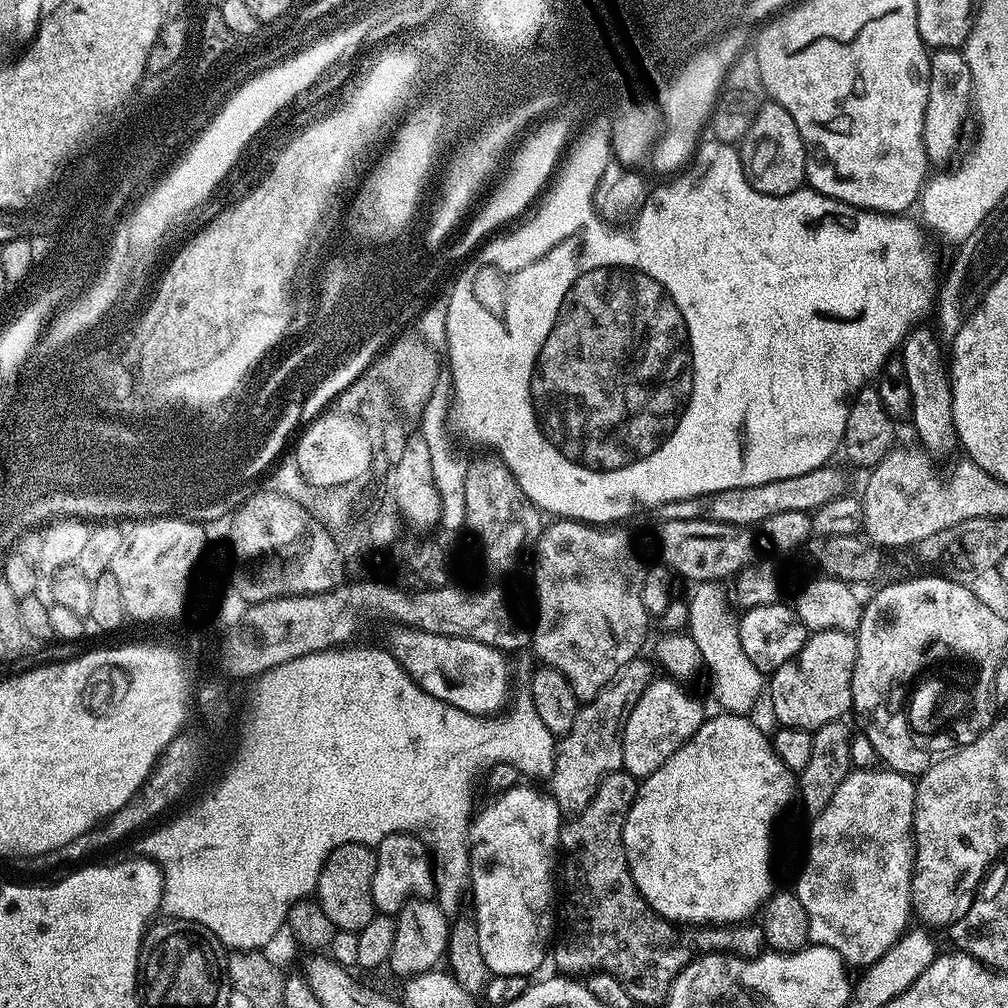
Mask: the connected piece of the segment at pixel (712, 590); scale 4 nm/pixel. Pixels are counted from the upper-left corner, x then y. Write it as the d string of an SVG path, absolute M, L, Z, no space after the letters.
M719 580L699 581L688 598L688 633L698 646L701 663L708 668L712 680L712 692L725 712L749 715L766 690L765 675L747 657L741 644L739 627L728 623L726 612L730 609L727 585Z

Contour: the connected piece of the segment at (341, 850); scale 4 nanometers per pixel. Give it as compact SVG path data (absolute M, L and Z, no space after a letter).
M343 844L326 858L318 874L314 896L322 910L326 910L326 918L330 918L339 931L360 932L377 914L376 903L372 900L375 869L376 853L367 844Z

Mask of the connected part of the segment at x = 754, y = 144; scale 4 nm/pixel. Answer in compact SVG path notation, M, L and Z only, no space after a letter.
M775 102L761 103L744 139L738 145L738 158L744 167L746 178L754 190L767 196L785 196L796 192L805 183L804 143L798 134L798 126L786 110Z

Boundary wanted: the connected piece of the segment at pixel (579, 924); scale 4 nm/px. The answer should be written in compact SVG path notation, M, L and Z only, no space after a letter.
M623 770L619 772L611 772L606 778L602 778L602 782L598 786L598 790L594 794L594 798L590 798L590 802L581 810L571 817L572 820L563 825L560 830L560 848L562 852L562 872L564 868L564 888L562 884L562 892L564 896L564 933L559 936L554 944L554 956L556 952L556 964L561 973L564 974L580 974L576 972L584 972L583 974L591 974L595 971L605 972L614 978L618 978L618 982L622 982L622 986L626 990L626 994L630 994L630 998L637 1005L640 1004L656 1004L663 1005L664 999L668 996L668 991L672 985L672 979L689 964L690 961L698 956L703 956L706 952L727 952L729 956L759 956L765 951L764 931L760 929L759 923L741 922L738 924L713 924L711 926L693 926L691 924L678 924L667 920L665 916L659 916L656 911L649 906L646 898L642 898L642 894L638 890L638 886L634 882L634 878L630 874L630 866L626 858L626 850L624 849L624 819L630 810L630 806L636 797L636 789L638 787L637 777L631 776Z

